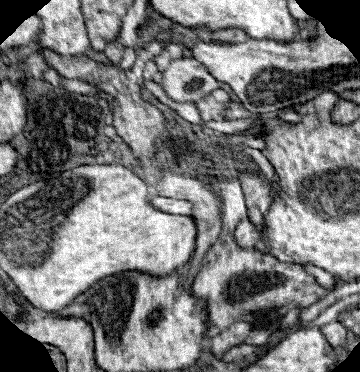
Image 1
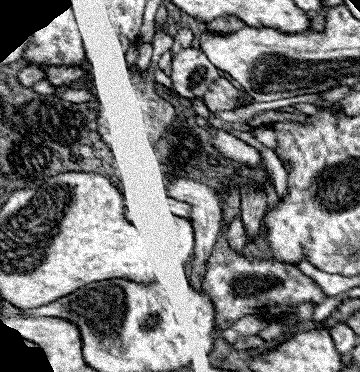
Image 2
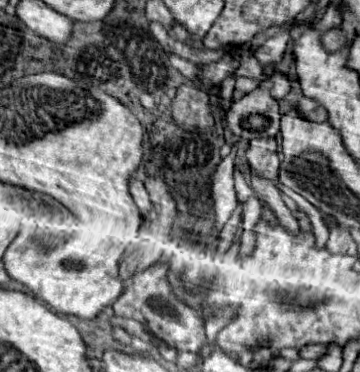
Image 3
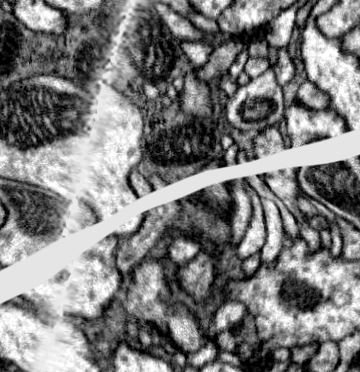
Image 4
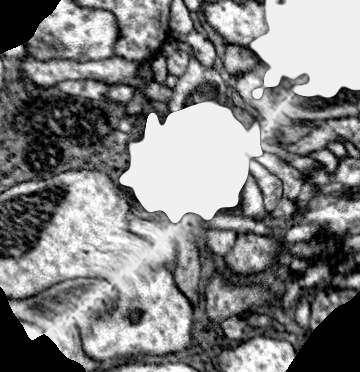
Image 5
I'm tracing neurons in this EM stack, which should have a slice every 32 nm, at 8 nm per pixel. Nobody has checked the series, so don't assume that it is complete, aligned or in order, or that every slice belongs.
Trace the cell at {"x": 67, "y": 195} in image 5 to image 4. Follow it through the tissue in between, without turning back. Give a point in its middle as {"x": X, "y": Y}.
{"x": 49, "y": 137}

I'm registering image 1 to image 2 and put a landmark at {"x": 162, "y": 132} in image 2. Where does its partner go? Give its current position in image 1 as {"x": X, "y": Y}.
{"x": 150, "y": 137}

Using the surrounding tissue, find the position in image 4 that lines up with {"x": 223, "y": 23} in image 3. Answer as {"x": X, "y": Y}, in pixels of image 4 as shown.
{"x": 239, "y": 1}

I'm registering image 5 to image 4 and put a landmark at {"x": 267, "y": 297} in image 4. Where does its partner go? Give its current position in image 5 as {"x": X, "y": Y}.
{"x": 317, "y": 211}

